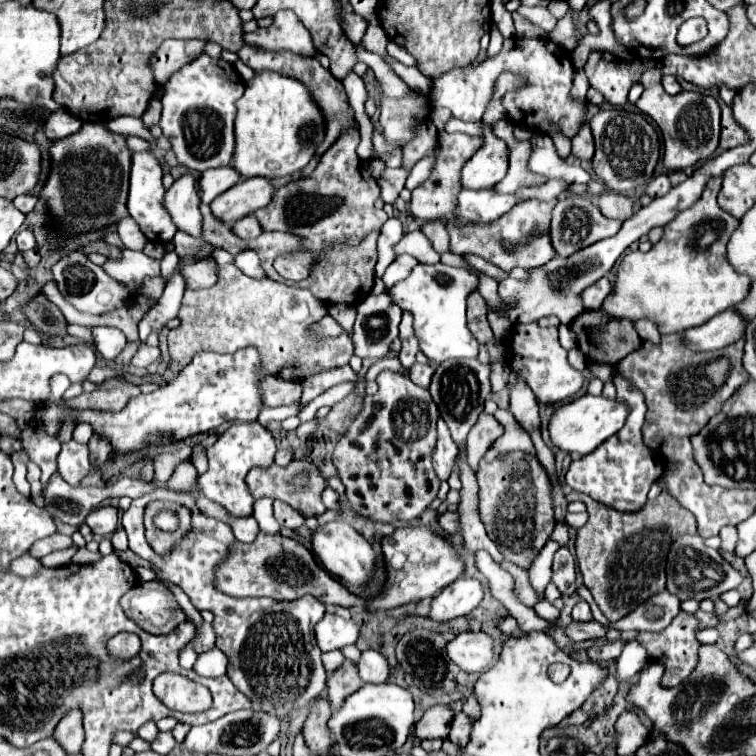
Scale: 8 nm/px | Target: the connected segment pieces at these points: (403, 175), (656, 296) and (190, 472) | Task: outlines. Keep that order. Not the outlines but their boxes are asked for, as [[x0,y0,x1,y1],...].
[[380,167,408,203],[602,177,752,335],[160,461,196,491]]

